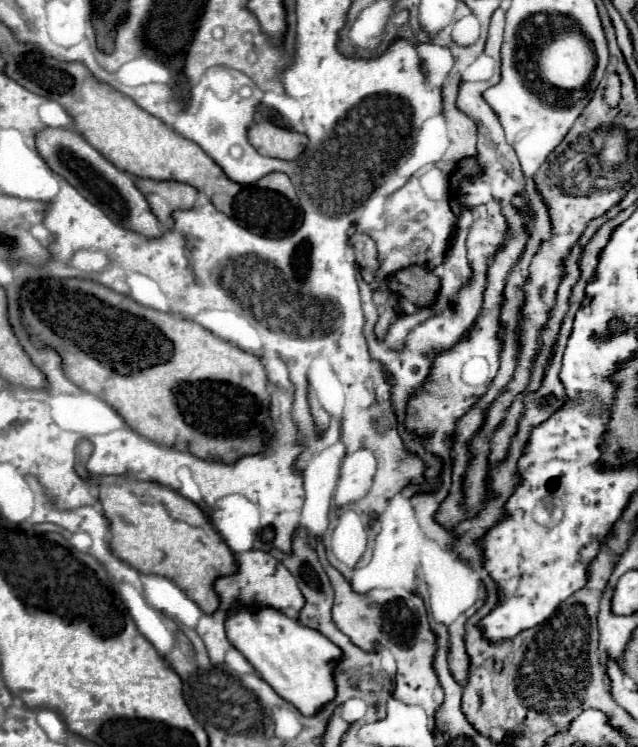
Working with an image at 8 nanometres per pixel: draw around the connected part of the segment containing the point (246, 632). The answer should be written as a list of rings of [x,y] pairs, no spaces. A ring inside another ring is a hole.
[[[236,610],[226,620],[228,640],[244,658],[254,666],[254,670],[300,714],[314,716],[326,704],[336,698],[336,666],[342,650],[330,644],[326,636],[296,624],[296,620],[280,614],[278,610]]]

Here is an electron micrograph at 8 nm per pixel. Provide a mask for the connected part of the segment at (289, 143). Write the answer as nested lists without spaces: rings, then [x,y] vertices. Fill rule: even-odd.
[[[270,122],[254,124],[248,136],[250,136],[252,146],[260,154],[272,156],[272,158],[296,160],[306,150],[306,134],[300,134],[290,128],[274,126]]]

